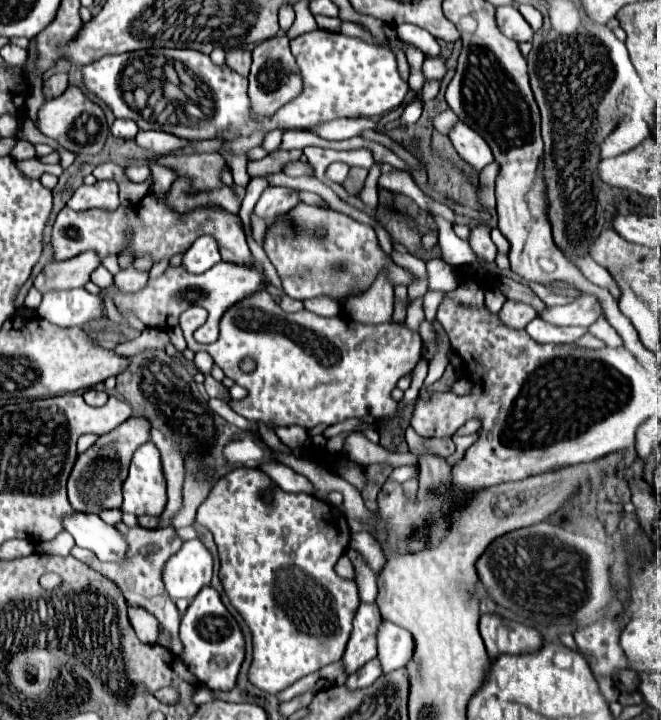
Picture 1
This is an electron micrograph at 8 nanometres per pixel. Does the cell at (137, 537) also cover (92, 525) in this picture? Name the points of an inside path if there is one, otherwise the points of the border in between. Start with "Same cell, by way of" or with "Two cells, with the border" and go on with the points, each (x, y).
Two cells, with the border (75, 545), (91, 550), (92, 553), (97, 554), (98, 560), (103, 562), (121, 562), (127, 554), (127, 542), (115, 526)

